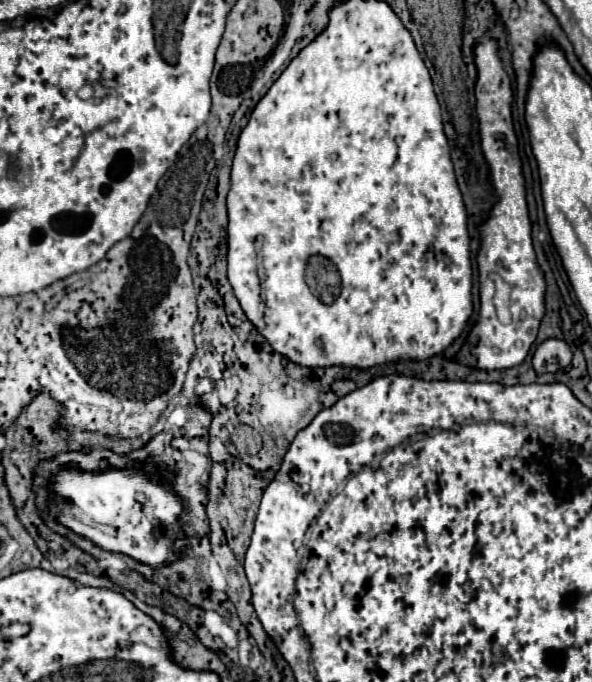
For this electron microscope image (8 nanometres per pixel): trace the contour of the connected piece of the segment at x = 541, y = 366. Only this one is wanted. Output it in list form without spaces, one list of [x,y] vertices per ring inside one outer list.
[[[548,339],[540,343],[532,355],[532,367],[536,373],[554,373],[572,361],[572,351],[566,341]]]

